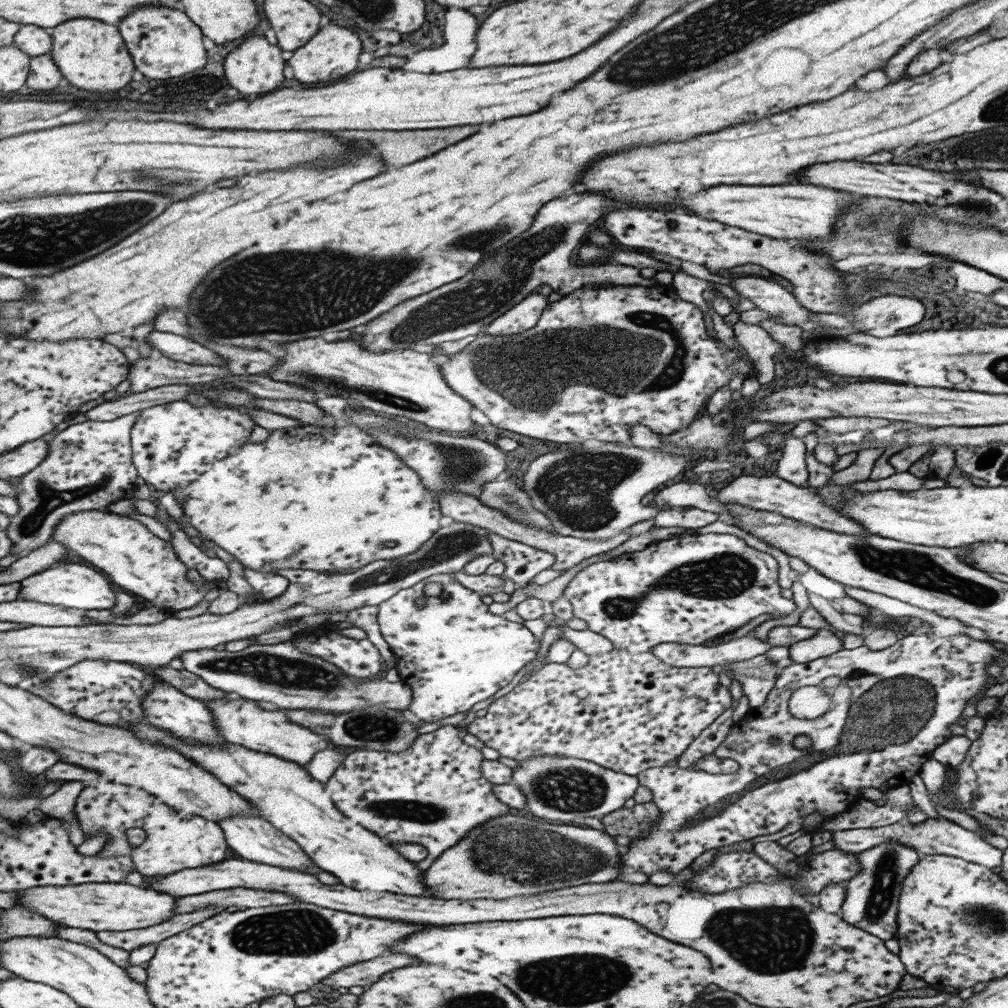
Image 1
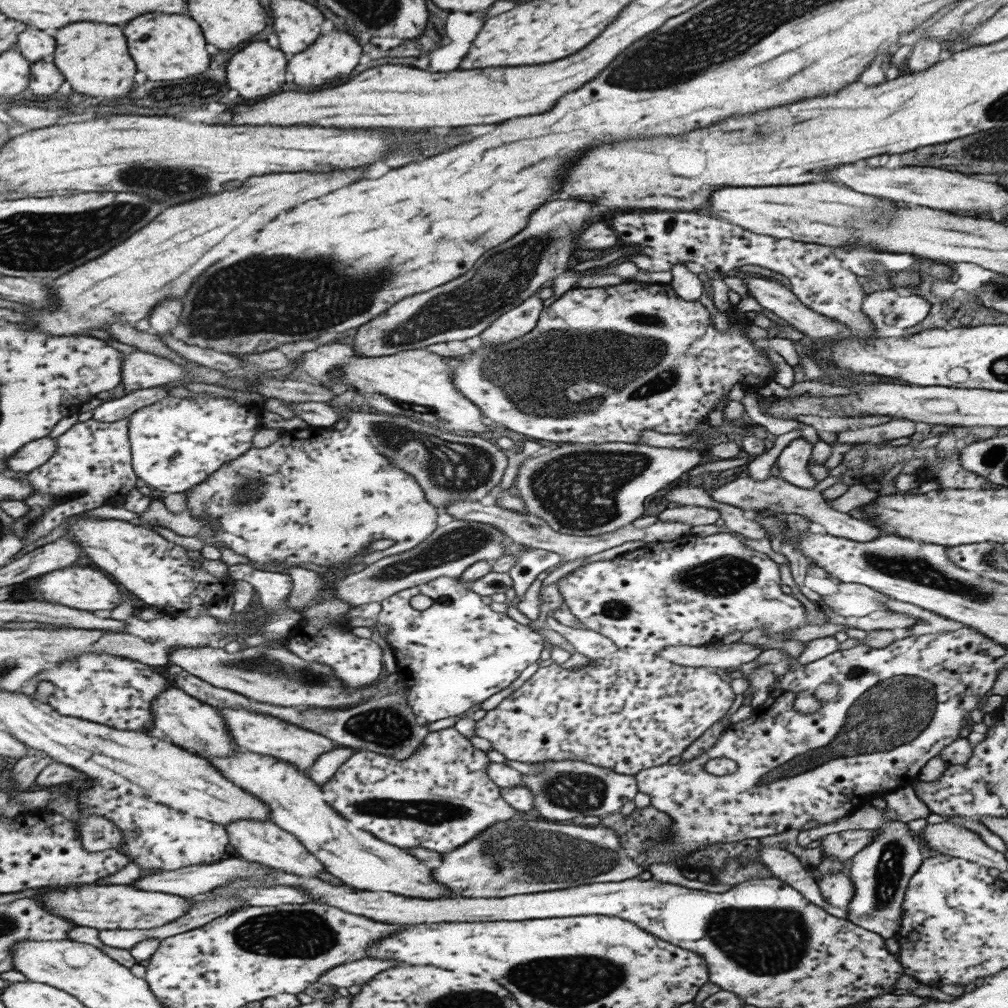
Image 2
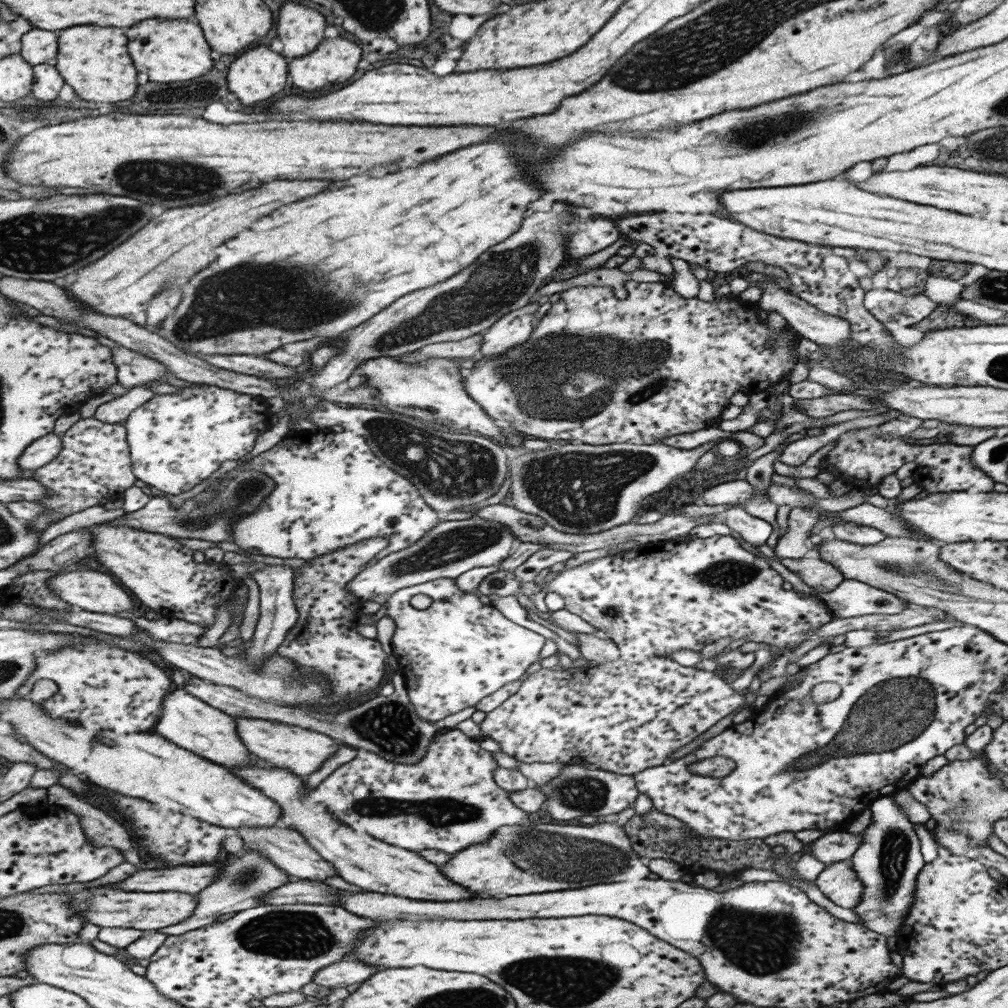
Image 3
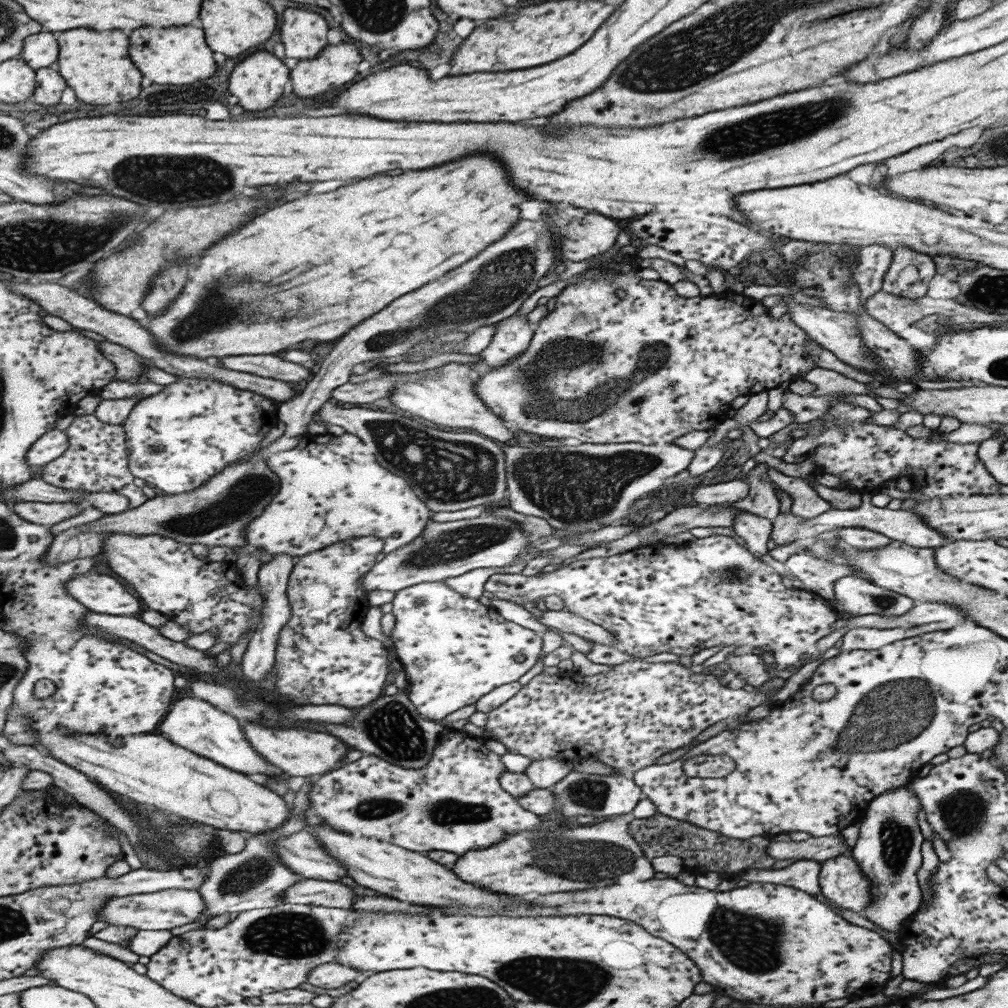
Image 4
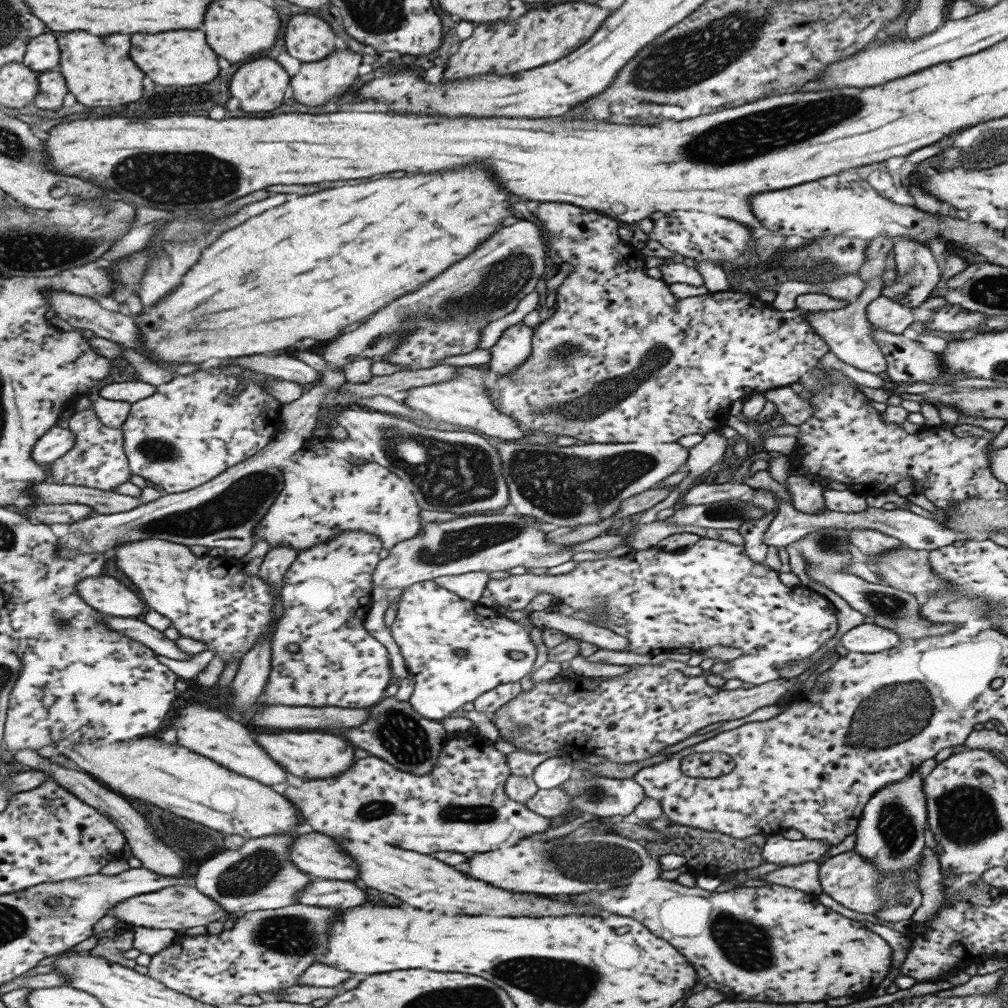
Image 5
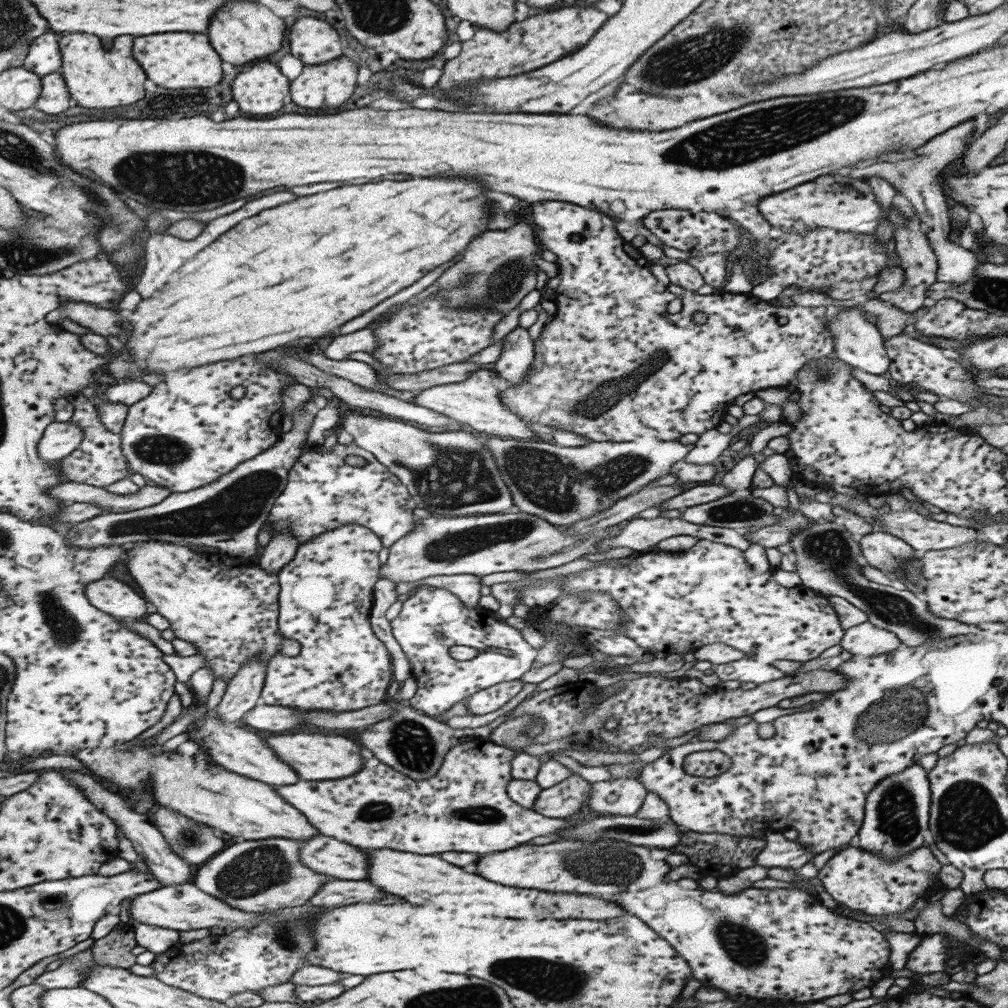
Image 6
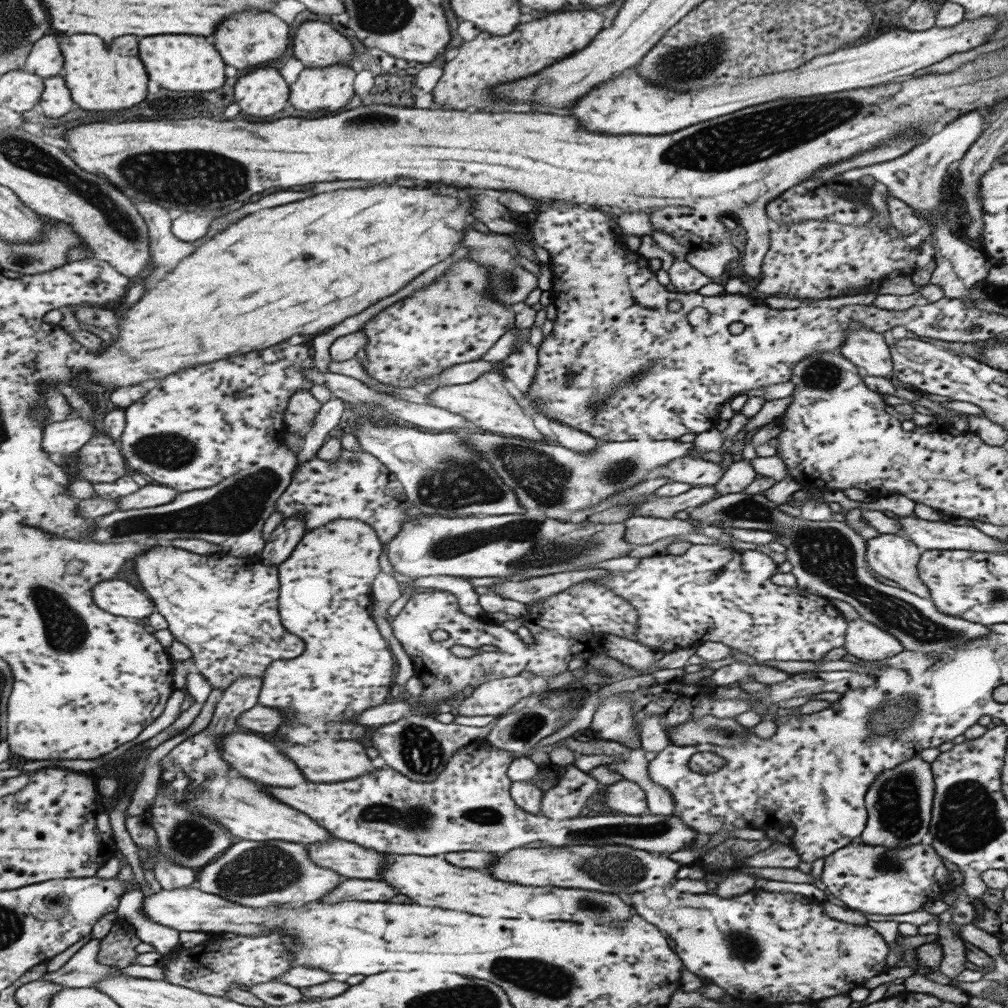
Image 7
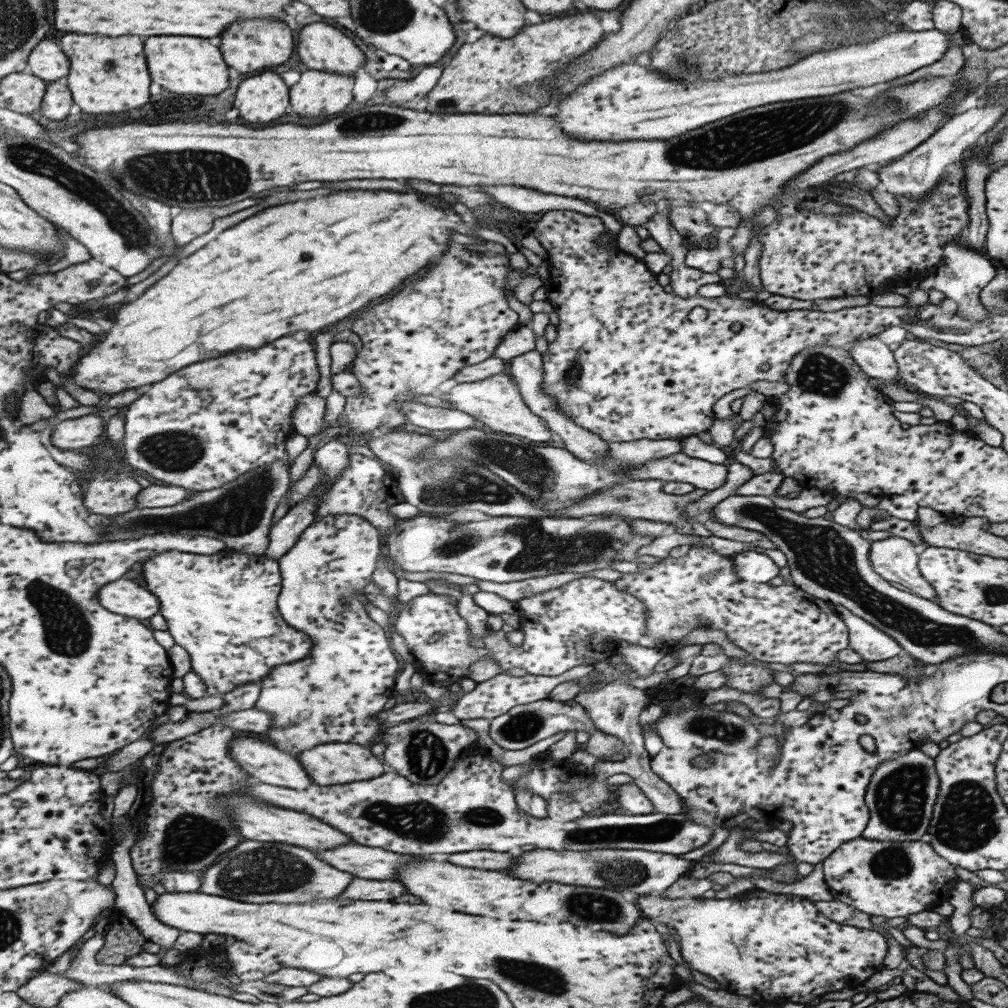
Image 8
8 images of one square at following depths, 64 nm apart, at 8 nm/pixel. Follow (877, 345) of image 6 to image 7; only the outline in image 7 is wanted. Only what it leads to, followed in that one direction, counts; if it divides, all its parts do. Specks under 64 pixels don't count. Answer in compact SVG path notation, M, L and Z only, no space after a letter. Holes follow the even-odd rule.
M855 326L837 349L867 376L885 378L891 372L891 355L881 333Z

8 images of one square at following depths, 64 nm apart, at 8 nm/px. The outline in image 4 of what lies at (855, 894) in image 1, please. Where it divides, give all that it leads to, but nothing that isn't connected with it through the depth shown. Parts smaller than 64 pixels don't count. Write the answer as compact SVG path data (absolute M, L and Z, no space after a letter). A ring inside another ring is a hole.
M913 780L870 800L860 820L858 837L848 852L871 883L871 902L860 914L877 927L891 932L899 932L900 925L922 902L917 869L921 866L919 848L923 836L917 825L917 814L921 809L917 795L911 791Z

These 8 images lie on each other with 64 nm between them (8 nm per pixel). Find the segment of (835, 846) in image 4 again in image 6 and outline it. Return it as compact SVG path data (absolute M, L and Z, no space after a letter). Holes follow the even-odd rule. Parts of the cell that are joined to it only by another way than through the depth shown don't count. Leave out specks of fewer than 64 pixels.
M767 830L763 833L765 846L755 857L755 866L795 870L812 860L813 852L807 852L796 841L787 840L780 831Z

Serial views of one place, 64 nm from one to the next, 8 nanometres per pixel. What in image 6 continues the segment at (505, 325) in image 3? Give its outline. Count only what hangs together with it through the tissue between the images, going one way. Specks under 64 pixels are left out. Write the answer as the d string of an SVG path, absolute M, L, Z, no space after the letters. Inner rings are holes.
M517 326L503 337L501 354L495 360L492 372L511 384L521 384L525 380L531 362L533 362L532 341L527 329Z

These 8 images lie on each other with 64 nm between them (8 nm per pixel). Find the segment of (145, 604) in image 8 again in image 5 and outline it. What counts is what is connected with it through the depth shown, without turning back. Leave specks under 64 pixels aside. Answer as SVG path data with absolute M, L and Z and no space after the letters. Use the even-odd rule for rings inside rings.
M106 575L83 578L75 584L79 597L103 615L135 618L143 614L145 604L117 579Z

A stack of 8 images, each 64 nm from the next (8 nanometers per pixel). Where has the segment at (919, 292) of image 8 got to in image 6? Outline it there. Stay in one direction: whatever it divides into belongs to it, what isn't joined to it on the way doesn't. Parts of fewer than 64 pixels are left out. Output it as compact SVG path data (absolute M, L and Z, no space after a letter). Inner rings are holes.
M969 118L957 125L941 131L927 142L917 147L912 152L915 152L913 157L901 159L897 162L875 162L867 165L865 172L869 172L869 176L881 177L885 182L891 182L893 190L913 208L917 219L923 225L928 244L932 247L932 253L936 257L936 272L937 282L949 282L951 286L959 286L967 280L971 280L971 276L976 273L979 260L977 256L961 247L960 243L949 241L949 233L952 230L950 221L948 220L947 204L943 198L943 192L939 178L944 174L944 169L951 160L960 160L963 152L968 148L969 134L974 132L973 119Z

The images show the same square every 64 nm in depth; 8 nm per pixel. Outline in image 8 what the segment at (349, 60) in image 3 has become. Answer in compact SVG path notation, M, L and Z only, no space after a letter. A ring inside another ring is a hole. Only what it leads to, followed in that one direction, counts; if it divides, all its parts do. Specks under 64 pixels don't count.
M307 69L293 86L289 86L288 103L301 118L335 116L351 102L352 86L353 76Z

